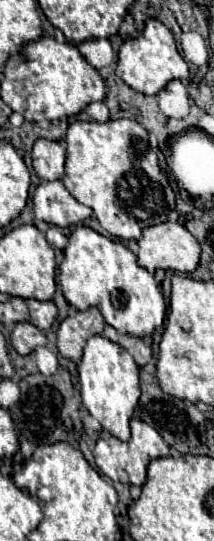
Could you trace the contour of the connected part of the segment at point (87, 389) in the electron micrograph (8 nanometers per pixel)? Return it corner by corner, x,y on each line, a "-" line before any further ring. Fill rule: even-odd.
95,335
87,341
83,359
77,367
81,383
81,399
91,417
95,417
105,431
121,441
129,441
129,419
139,401
139,367
121,345

